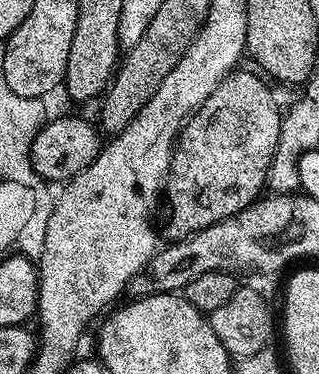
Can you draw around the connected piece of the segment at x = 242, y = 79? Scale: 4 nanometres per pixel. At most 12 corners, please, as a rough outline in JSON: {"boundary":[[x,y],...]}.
{"boundary":[[223,77],[170,158],[167,242],[240,212],[272,173],[267,82]]}

